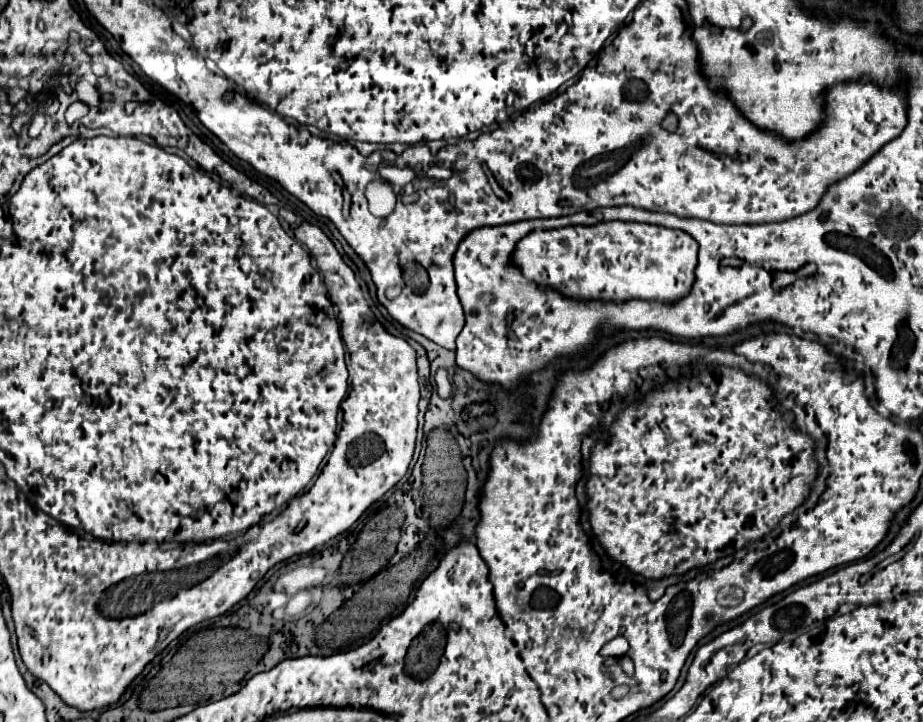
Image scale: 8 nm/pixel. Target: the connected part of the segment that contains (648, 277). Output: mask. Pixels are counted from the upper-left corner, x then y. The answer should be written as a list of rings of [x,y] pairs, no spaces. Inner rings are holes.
[[[600,222],[596,226],[566,226],[558,230],[534,230],[530,232],[512,254],[514,264],[538,284],[556,288],[558,292],[578,300],[612,300],[624,302],[632,298],[676,302],[684,298],[694,282],[698,244],[682,230],[670,230],[652,224],[636,222]]]

